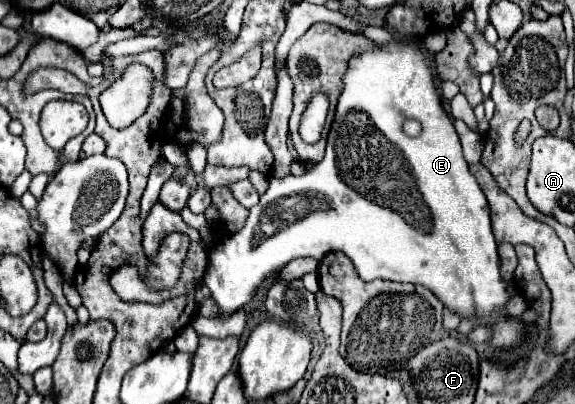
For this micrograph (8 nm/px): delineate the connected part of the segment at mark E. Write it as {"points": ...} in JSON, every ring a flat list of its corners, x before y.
{"points":[[395,38,389,44,377,44,371,50,363,50,359,52,355,58,351,58,349,62,349,70,345,74,345,88,339,96,339,104,337,104,337,114,335,114,335,122,331,126,329,138,327,138,327,154,325,158,311,170,305,170,305,174,299,176,287,176,287,178,271,178,269,188,265,194,261,194,259,204,253,206,249,212,249,218,245,222,245,226,223,238,209,254,209,264,203,276,203,282,209,286,211,290,211,298,215,300,217,306,217,314,213,316,215,320,227,320,231,314,235,314,237,310,241,310,245,304,251,302,251,298,255,296,257,288,263,284,265,278,269,278,271,274,277,274,283,270,283,266,287,262,291,262,293,258,301,258,301,256,311,256,321,260,325,254,329,252,345,252,351,262,355,264,357,274,363,280,395,280,395,282,411,282,411,284,423,284,427,286,431,292,435,292,435,296,449,308,453,310,457,316,461,318,479,318,483,326,491,326,493,328,493,336,491,336,491,346,493,348,513,348,523,340,523,324,521,322,509,322,509,316,503,312,503,306,507,304,509,296,507,296,507,284,501,280,499,274,499,254,497,254,497,242,491,234,491,222,489,222,489,206,485,200,485,194,481,192,477,180,473,174,469,174,467,162,463,158,461,152,461,142,459,136,453,128,453,120,445,114,443,106,441,106,441,98,433,86,433,74,429,68,429,62,423,56,423,48,421,42,407,42,401,38]]}

